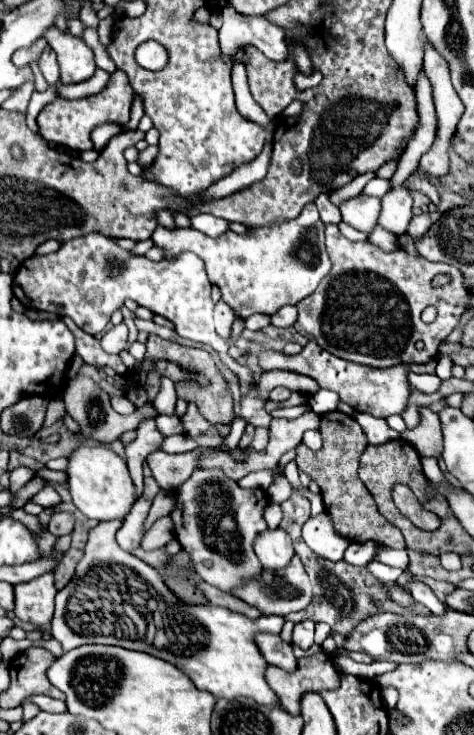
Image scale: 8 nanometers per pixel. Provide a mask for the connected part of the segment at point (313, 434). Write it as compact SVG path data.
M308 430L304 432L304 440L302 440L310 450L318 450L322 446L322 438L320 438L320 432L318 430Z

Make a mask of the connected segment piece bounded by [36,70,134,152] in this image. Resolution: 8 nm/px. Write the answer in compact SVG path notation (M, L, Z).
M116 70L110 76L108 86L94 96L80 98L80 100L54 100L54 102L46 104L44 110L36 118L38 130L48 142L54 142L54 144L66 146L70 150L78 150L78 152L90 150L92 148L90 134L96 126L102 126L108 122L114 122L118 126L128 124L132 96L134 96L134 92L132 92L132 86L128 84L128 76L124 76L124 72L120 72L120 70Z

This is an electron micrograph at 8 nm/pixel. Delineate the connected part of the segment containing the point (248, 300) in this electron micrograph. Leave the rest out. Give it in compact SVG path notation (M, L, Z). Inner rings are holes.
M306 204L302 214L294 220L274 224L274 226L262 226L262 228L252 228L250 234L236 234L232 230L226 230L218 238L210 238L194 228L164 228L158 226L152 234L152 240L156 246L166 250L166 258L174 258L176 254L190 250L198 254L204 264L208 278L214 286L220 288L222 300L228 302L238 318L248 318L252 314L274 314L286 304L298 304L302 298L312 294L320 280L330 272L330 258L324 246L324 224L318 216L318 210L314 204Z

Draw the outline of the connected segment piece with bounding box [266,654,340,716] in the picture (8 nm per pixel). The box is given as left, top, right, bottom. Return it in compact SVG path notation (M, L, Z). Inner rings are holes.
M314 654L298 660L296 672L284 672L282 668L268 666L266 680L278 694L282 708L288 714L300 714L300 700L304 692L322 692L340 686L340 672L326 654Z

